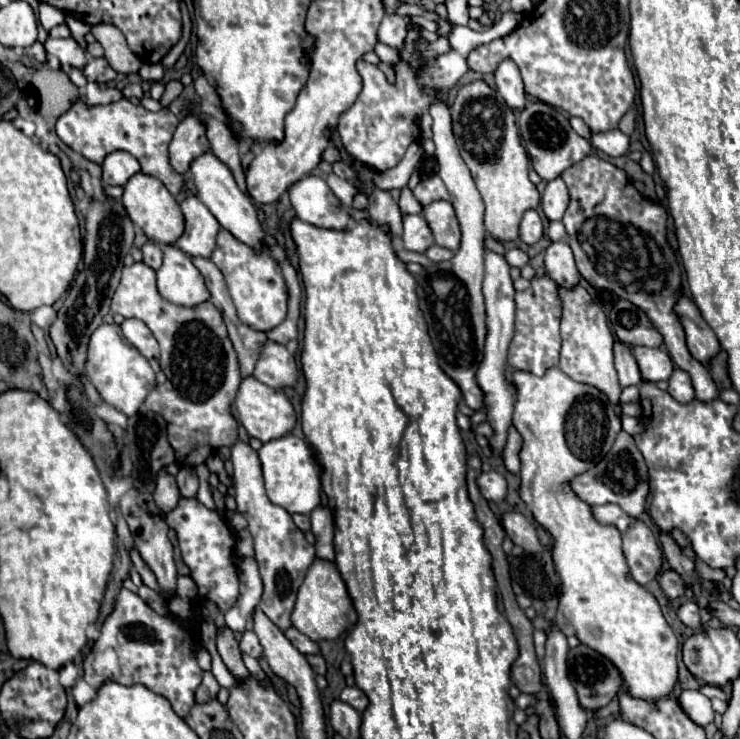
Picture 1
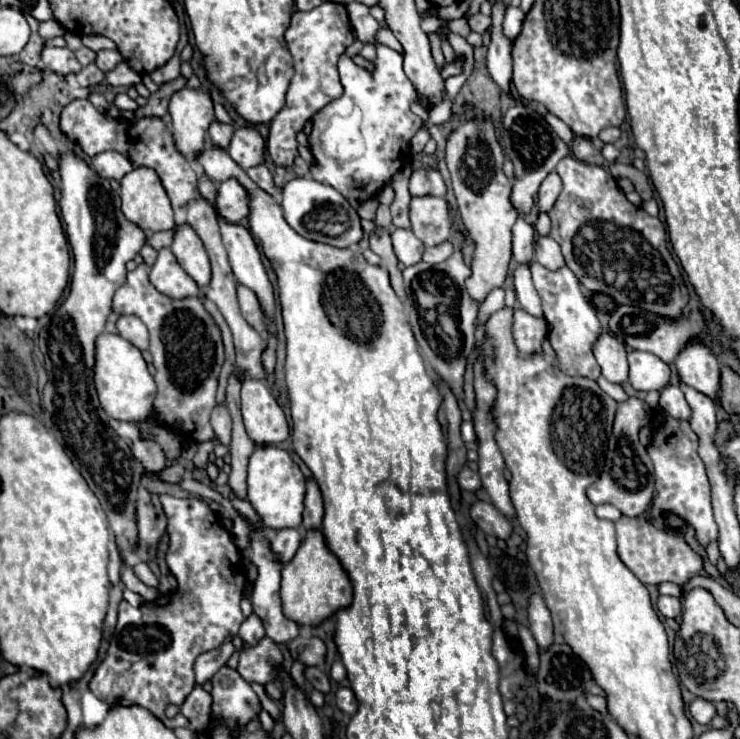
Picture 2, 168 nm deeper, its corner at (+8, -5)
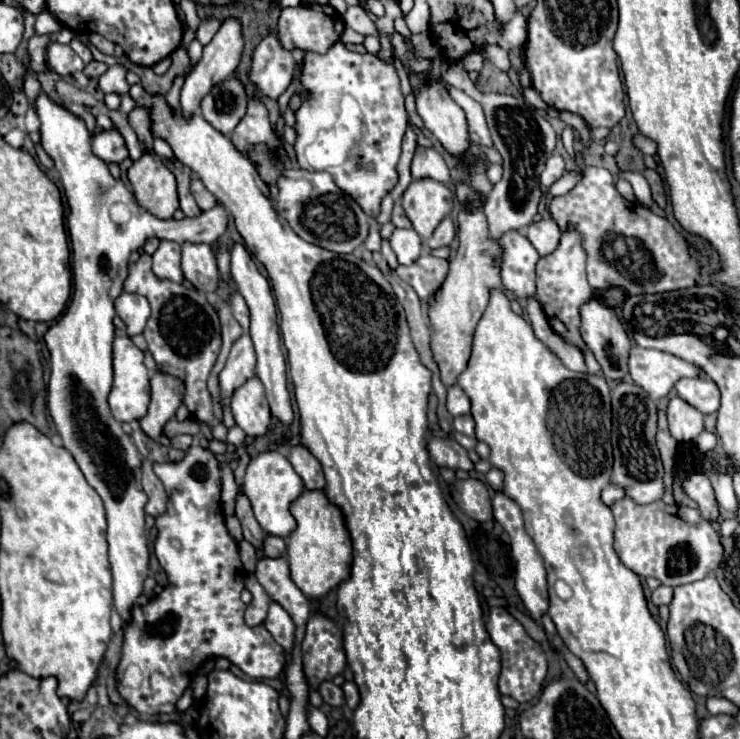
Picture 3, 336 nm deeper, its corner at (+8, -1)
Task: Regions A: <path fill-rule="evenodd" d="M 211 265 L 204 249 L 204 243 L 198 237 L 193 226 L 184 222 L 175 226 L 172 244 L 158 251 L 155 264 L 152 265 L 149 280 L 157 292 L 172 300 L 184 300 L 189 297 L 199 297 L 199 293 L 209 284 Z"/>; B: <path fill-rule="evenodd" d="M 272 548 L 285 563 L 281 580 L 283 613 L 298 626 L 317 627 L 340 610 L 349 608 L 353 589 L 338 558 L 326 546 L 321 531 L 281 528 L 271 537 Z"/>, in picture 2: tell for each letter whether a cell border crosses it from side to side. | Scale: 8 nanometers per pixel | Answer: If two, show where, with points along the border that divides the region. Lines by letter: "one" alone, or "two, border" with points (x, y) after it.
A: two, border (169, 247), (177, 263), (193, 279), (200, 290)
B: two, border (304, 532), (299, 548), (285, 563)

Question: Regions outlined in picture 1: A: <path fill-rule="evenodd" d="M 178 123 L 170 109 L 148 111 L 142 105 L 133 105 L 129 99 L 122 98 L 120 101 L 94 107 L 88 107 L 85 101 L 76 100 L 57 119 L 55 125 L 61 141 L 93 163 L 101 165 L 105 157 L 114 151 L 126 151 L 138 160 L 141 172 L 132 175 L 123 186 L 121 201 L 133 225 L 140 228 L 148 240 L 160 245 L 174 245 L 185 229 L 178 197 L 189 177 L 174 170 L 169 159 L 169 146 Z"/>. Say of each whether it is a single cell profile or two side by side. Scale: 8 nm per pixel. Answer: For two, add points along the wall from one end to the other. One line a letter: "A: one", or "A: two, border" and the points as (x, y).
A: two, border (141, 172), (155, 176), (177, 197)

